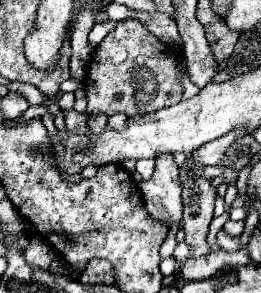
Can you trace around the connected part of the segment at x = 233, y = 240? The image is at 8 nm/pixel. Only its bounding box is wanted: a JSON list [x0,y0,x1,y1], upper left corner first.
[216,229,238,251]

